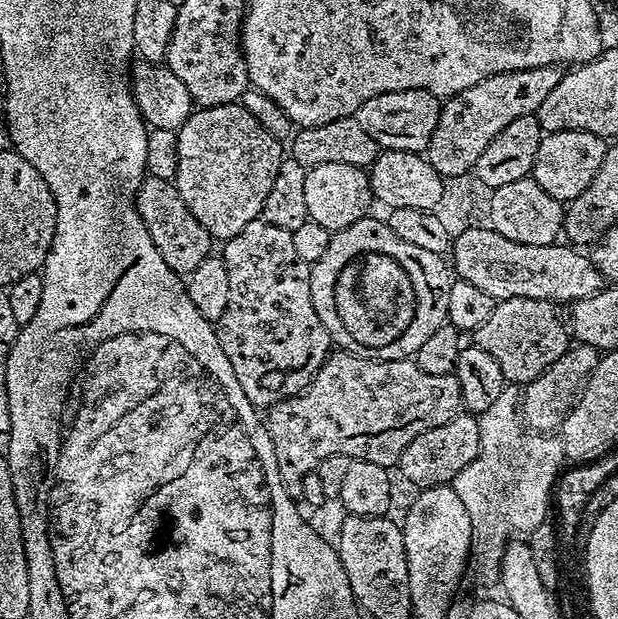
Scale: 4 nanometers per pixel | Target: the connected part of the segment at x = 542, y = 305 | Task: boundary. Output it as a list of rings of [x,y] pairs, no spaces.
[[[505,298],[496,301],[493,316],[489,316],[489,320],[485,320],[485,324],[481,324],[481,328],[477,328],[473,332],[474,345],[489,352],[489,356],[493,356],[493,360],[497,360],[497,364],[501,364],[501,372],[507,377],[508,383],[526,384],[531,382],[537,376],[544,374],[554,362],[561,360],[563,353],[569,349],[568,327],[565,325],[564,319],[563,322],[559,319],[559,314],[555,310],[558,310],[556,303],[532,298]]]

